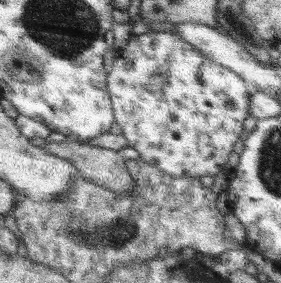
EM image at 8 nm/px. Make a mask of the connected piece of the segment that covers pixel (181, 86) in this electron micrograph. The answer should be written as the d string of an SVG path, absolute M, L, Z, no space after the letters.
M148 30L141 34L134 34L132 39L123 48L116 49L116 55L113 60L113 67L107 73L107 89L110 94L111 107L113 109L114 122L122 130L122 136L126 139L128 146L135 149L140 154L140 159L155 166L164 174L180 178L199 179L204 176L215 176L218 173L226 171L228 155L233 152L235 143L240 140L240 136L245 130L244 120L249 116L250 93L246 88L244 80L235 72L224 65L212 61L206 54L198 51L188 40L184 40L178 34L167 32L156 32Z

